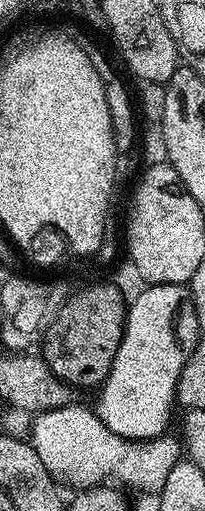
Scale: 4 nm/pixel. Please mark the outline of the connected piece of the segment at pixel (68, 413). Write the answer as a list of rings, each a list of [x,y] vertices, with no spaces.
[[[79,402],[41,412],[33,420],[30,440],[38,458],[42,458],[53,480],[65,480],[76,490],[99,485],[107,481],[107,476],[117,476],[134,488],[141,484],[146,491],[158,494],[166,486],[170,470],[182,459],[181,441],[172,434],[152,440],[127,440],[103,424],[91,407],[83,408]]]

